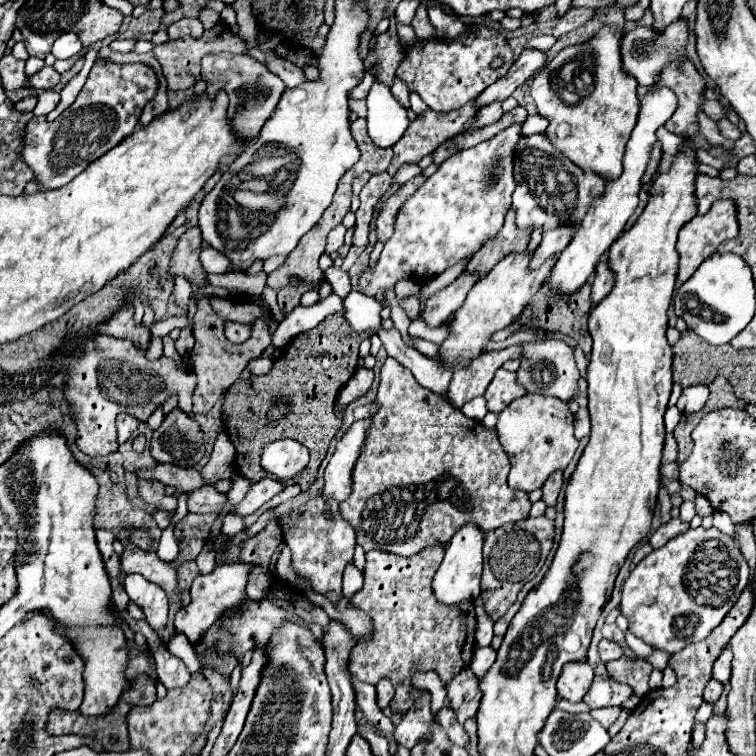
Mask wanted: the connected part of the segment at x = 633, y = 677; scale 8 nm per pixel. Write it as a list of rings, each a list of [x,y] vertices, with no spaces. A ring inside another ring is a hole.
[[[620,658],[616,662],[608,662],[606,670],[610,674],[610,678],[614,678],[616,682],[628,684],[638,696],[644,696],[650,688],[648,688],[648,676],[652,666],[644,660],[628,660],[628,658]]]

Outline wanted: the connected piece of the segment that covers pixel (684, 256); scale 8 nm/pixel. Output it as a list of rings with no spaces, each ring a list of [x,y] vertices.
[[[720,200],[714,202],[712,210],[706,216],[694,216],[678,234],[678,256],[680,256],[680,266],[678,266],[678,282],[686,282],[694,270],[716,252],[718,244],[722,244],[724,240],[732,240],[738,236],[738,222],[736,222],[736,206],[732,200]]]

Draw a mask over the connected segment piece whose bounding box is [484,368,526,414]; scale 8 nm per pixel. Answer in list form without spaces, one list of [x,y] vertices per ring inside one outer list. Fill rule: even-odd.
[[[500,368],[494,376],[494,380],[490,382],[490,386],[486,388],[486,408],[490,412],[496,412],[500,414],[512,400],[520,398],[526,394],[526,388],[522,388],[518,382],[516,382],[516,374],[514,372],[508,372],[504,368]]]

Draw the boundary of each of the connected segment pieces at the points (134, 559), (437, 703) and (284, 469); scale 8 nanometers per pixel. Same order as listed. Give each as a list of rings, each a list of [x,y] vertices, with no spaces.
[[[124,550],[120,556],[120,566],[124,574],[142,574],[146,580],[164,588],[168,596],[172,596],[176,590],[176,570],[170,564],[162,562],[156,552]]]
[[[430,670],[430,672],[412,672],[410,680],[413,688],[430,692],[430,696],[432,696],[431,711],[435,722],[436,710],[440,710],[440,706],[446,704],[444,682],[440,680],[440,676],[434,670]]]
[[[290,438],[270,442],[262,448],[260,466],[279,480],[294,478],[308,464],[308,448]]]

